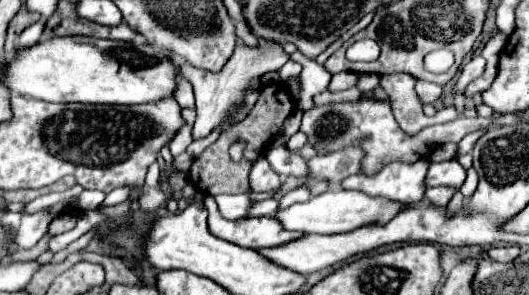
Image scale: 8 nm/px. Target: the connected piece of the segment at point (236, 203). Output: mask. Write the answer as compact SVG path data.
M248 193L244 195L218 195L214 197L218 203L218 211L226 219L242 219L246 217L252 201L248 199Z

